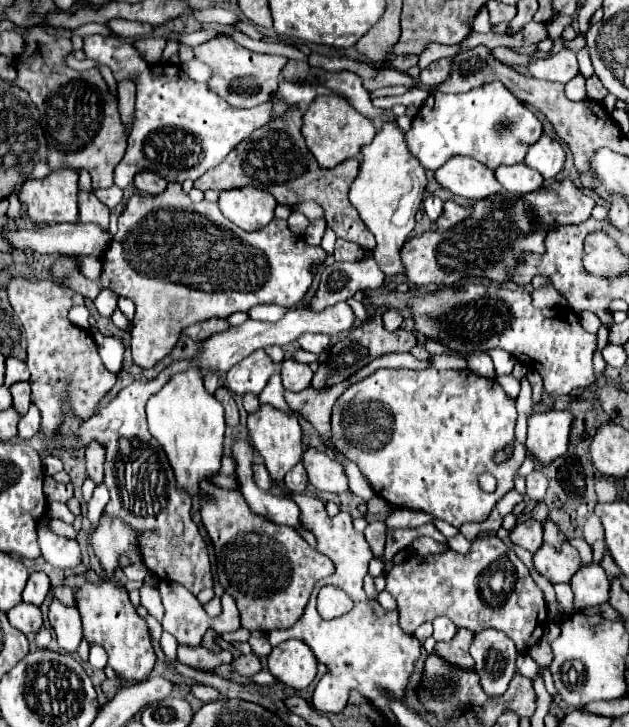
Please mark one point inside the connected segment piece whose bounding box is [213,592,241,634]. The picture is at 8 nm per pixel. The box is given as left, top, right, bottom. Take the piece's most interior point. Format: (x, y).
(227, 622)

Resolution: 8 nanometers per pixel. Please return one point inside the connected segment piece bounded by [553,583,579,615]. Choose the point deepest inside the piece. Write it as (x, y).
(563, 591)

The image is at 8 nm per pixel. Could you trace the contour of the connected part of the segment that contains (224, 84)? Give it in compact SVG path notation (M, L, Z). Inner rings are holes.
M219 36L195 48L195 58L213 68L213 78L209 80L209 88L223 96L235 108L253 108L257 104L269 102L279 86L279 74L287 64L285 56L271 54L255 54L247 48L235 44L235 40L227 36Z

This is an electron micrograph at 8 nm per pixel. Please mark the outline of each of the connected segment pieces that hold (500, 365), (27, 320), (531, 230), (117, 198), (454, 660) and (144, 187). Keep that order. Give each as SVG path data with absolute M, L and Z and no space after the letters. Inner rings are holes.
M493 348L493 350L485 352L485 354L493 360L497 374L511 374L513 364L515 364L515 358L509 356L509 352L505 352L505 350L501 350L501 348Z
M15 276L7 284L7 296L27 336L27 366L31 372L29 384L33 390L31 402L41 410L41 432L47 438L53 438L55 430L67 416L75 416L79 420L93 416L99 400L113 388L117 376L103 366L93 334L75 326L67 318L71 306L85 302L81 294L57 286L51 280Z
M555 180L529 194L501 192L481 198L471 204L469 218L457 222L447 232L429 230L405 242L401 250L405 276L417 286L455 286L467 278L489 278L499 284L509 282L521 254L543 254L545 236L551 228L585 222L593 206L593 198L583 194L571 180Z
M115 184L109 186L109 188L105 188L105 190L95 190L95 194L97 194L97 198L99 198L103 204L107 204L109 208L115 208L115 206L121 202L121 198L123 198L123 190L117 188Z
M459 630L457 636L451 642L437 642L435 654L441 656L441 660L461 668L461 670L473 670L473 658L469 654L469 646L473 642L473 634L469 630Z
M137 172L137 176L133 178L133 184L139 192L145 192L145 194L161 194L167 186L167 182L155 172Z

